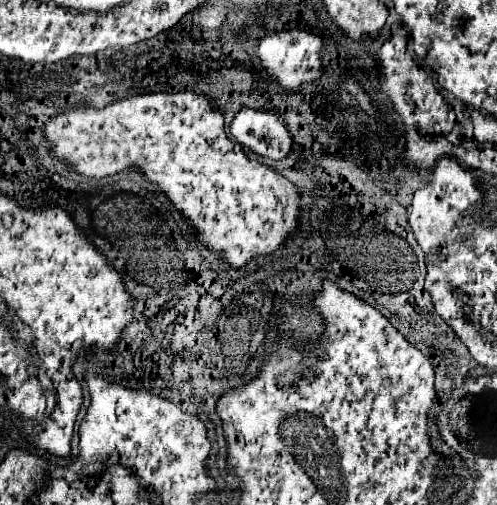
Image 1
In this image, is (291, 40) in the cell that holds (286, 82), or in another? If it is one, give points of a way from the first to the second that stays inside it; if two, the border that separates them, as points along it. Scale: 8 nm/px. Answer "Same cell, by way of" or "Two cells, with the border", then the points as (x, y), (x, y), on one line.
Same cell, by way of (275, 62)

